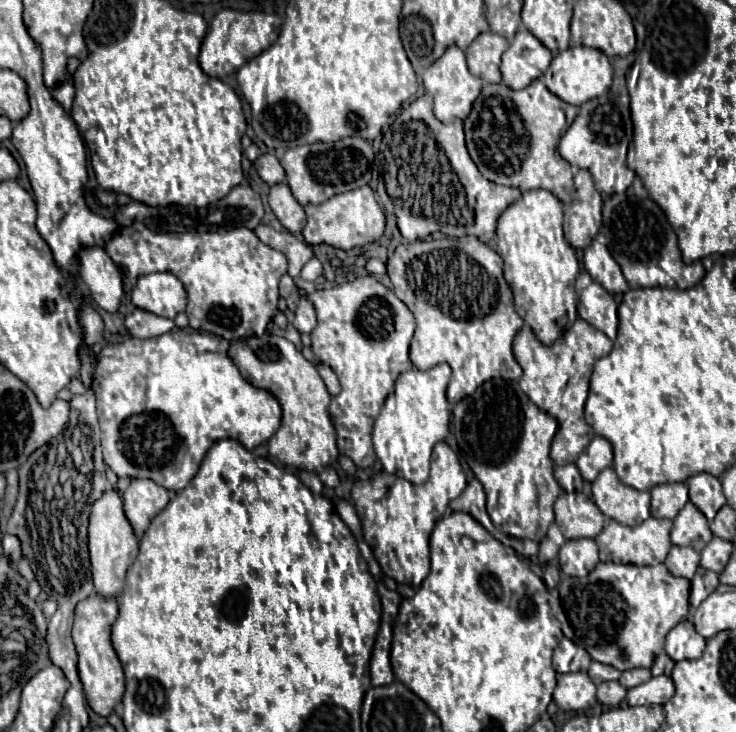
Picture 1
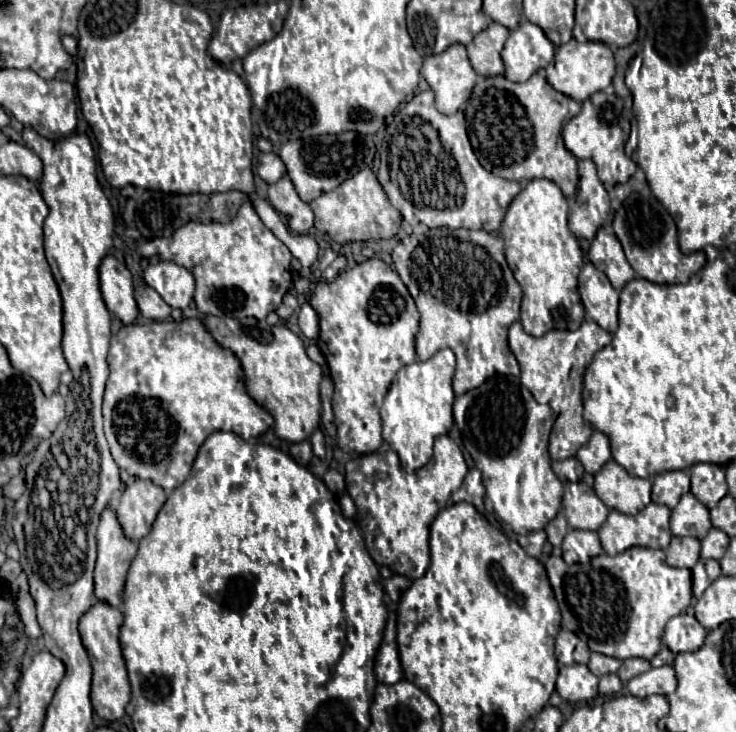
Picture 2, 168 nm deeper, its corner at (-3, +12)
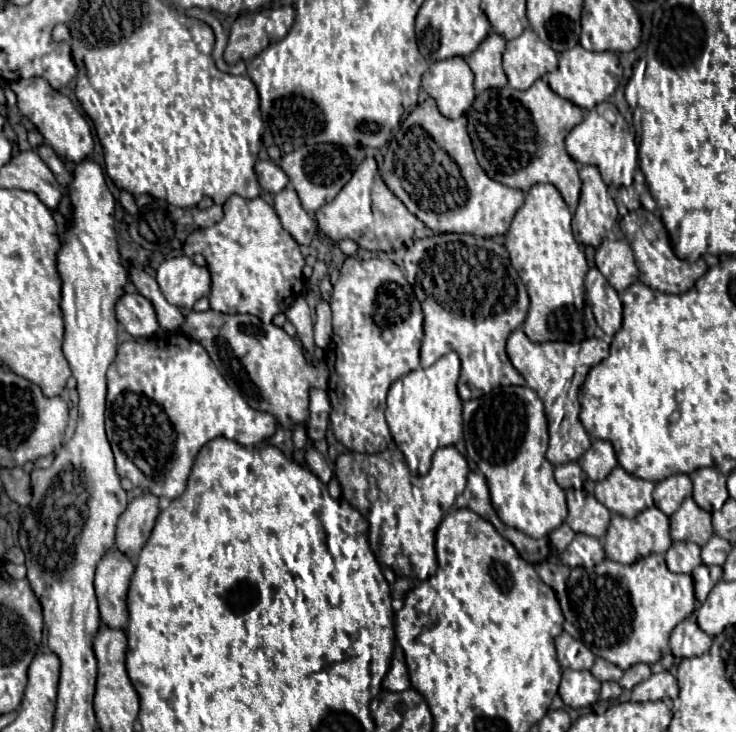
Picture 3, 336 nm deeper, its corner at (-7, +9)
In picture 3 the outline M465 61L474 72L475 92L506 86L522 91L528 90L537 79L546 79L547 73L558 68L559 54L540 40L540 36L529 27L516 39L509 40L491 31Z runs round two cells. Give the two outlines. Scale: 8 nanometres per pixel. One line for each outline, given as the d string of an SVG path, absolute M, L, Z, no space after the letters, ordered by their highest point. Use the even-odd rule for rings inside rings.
M530 27L516 39L507 40L503 54L503 68L508 86L528 90L537 79L558 68L559 54L540 40Z
M491 31L478 48L468 58L465 58L466 63L474 72L475 92L508 86L503 68L506 44L507 39Z

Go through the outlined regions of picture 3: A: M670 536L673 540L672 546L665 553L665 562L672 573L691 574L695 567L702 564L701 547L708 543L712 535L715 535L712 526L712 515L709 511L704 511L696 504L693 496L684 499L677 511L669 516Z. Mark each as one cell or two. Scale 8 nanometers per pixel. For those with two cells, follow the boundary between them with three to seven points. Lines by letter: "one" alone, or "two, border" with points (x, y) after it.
A: two, border (673, 542), (680, 540), (691, 541), (700, 548)

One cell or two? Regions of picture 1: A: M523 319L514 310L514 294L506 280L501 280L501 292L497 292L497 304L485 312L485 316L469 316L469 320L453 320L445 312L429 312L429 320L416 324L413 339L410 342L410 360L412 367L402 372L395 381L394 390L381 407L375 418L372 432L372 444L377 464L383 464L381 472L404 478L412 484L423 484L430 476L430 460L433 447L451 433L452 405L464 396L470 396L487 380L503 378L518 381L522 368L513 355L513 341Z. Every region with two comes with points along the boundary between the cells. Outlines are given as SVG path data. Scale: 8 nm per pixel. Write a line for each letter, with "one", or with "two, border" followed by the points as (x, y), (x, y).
A: two, border (412, 367), (427, 369), (438, 362), (445, 362), (451, 374), (444, 395), (451, 405)

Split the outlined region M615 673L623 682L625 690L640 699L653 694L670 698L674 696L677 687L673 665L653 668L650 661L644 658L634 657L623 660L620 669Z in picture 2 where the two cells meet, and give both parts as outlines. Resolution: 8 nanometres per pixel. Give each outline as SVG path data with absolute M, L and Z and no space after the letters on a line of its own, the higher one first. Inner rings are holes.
M634 657L623 660L620 669L615 673L623 682L623 685L625 685L635 676L639 676L643 672L648 672L650 668L653 668L653 666L650 664L650 661L645 660L644 658Z
M673 665L650 668L629 680L624 688L636 698L644 699L653 694L661 694L665 697L674 696L677 687L676 674Z

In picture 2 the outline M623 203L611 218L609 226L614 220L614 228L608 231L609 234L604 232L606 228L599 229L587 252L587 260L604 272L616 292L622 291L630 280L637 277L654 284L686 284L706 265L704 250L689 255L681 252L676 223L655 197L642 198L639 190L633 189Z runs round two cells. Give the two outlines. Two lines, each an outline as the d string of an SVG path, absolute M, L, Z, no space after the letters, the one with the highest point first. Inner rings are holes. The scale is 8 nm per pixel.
M633 189L623 203L622 208L611 218L609 226L614 220L611 232L617 236L637 277L650 280L654 284L686 284L690 277L706 265L704 250L697 250L689 255L681 252L676 223L671 218L671 213L655 197L642 198L639 190Z
M606 228L599 229L592 239L587 260L600 269L600 272L604 272L612 287L620 292L630 280L637 278L637 274L628 263L615 233L608 231L609 234L606 234L605 230Z

